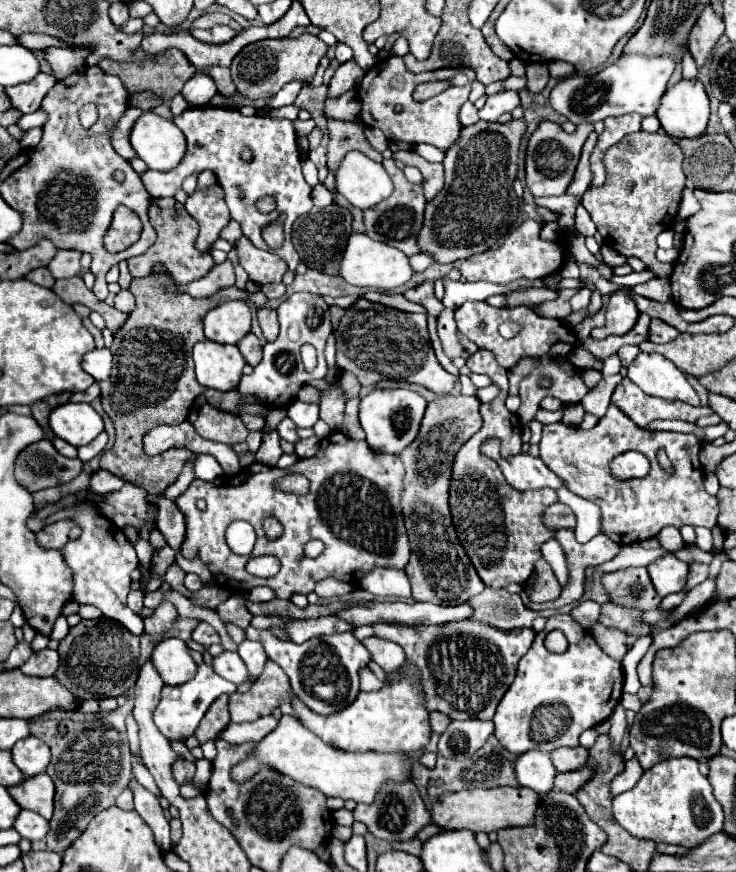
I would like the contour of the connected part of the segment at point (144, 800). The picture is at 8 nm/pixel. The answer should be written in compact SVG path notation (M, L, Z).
M133 777L133 781L129 785L131 785L133 797L135 797L135 811L151 827L151 831L155 835L155 841L161 847L161 851L167 853L171 849L171 841L169 841L169 821L163 817L163 809L159 805L159 797L155 797L141 783L137 783L135 777Z

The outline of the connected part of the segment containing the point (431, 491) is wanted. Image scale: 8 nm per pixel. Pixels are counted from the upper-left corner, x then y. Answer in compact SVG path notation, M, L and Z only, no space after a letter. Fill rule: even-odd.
M443 395L433 399L427 405L417 439L401 453L401 461L405 463L407 471L401 503L411 543L411 561L405 567L405 573L411 581L415 601L461 605L485 589L459 543L449 511L453 459L459 447L463 447L481 429L479 407L481 401L477 397Z

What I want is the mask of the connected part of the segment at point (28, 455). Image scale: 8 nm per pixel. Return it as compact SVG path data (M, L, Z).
M41 439L17 457L15 479L23 487L39 491L45 487L69 483L81 473L81 469L83 463L79 459L61 457L61 453L53 447L51 441Z

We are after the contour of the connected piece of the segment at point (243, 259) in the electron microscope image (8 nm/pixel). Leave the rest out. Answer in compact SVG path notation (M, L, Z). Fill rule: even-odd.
M241 237L235 243L237 251L239 251L239 263L241 267L249 273L249 279L265 285L265 283L279 283L283 273L287 271L287 263L283 259L279 259L277 255L269 253L269 251L261 251L257 249L249 239Z

